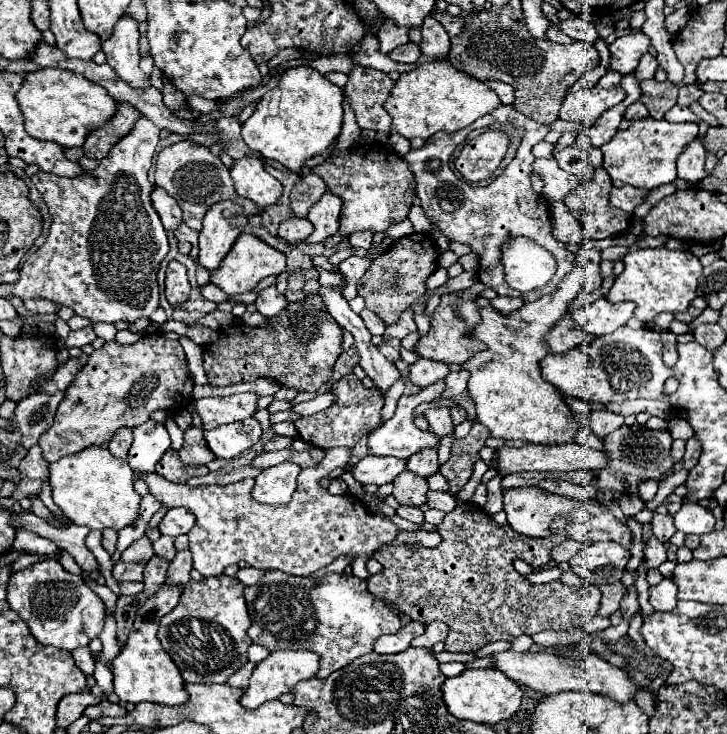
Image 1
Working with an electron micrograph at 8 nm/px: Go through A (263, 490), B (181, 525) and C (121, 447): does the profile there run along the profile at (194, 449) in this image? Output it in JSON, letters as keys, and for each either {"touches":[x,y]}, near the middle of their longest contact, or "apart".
{"A":"apart","B":"apart","C":"apart"}

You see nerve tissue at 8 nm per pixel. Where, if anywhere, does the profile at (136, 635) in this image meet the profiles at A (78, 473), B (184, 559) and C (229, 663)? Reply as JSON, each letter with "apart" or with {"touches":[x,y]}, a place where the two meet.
{"A":"apart","B":{"touches":[173,585]},"C":{"touches":[160,640]}}

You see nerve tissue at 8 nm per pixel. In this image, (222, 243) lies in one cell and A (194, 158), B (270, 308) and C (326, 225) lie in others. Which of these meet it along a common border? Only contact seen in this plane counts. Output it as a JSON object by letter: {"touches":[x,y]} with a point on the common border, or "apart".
{"A":{"touches":[221,201]},"B":"apart","C":"apart"}

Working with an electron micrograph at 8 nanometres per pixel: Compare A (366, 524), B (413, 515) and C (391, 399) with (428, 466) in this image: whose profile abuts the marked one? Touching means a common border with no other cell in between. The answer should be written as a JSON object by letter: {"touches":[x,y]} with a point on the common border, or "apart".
{"A":"apart","B":"apart","C":"apart"}

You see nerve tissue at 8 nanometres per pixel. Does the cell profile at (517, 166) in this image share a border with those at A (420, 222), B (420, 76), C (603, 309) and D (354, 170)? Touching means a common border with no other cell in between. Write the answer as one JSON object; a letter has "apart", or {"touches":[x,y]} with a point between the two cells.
{"A":{"touches":[425,214]},"B":{"touches":[463,127]},"C":"apart","D":{"touches":[412,173]}}

